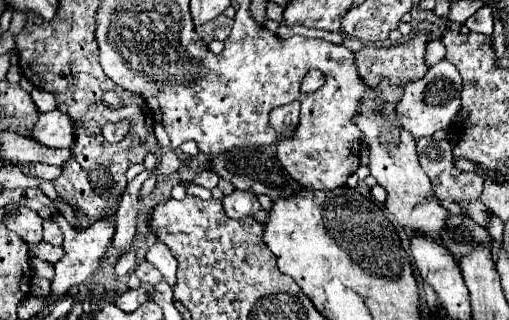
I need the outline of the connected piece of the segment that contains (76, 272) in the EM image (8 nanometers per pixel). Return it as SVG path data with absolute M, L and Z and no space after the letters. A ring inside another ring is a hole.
M56 214L56 216L52 218L52 222L56 222L56 224L62 228L62 234L64 234L64 244L62 244L62 246L64 246L64 252L66 252L66 254L64 254L62 260L58 260L58 262L54 264L56 276L54 276L52 284L50 284L52 294L50 294L50 298L48 298L44 304L48 304L50 300L54 300L54 298L58 298L58 296L64 296L70 286L78 286L78 284L84 284L86 280L90 280L90 276L94 276L94 274L98 272L100 262L102 262L102 258L106 256L106 250L108 250L108 246L112 244L112 236L114 236L114 232L116 232L116 230L114 230L114 222L108 220L108 218L98 220L96 224L92 224L92 226L86 228L84 232L72 230L70 224L68 224L68 220L66 220L62 214Z

